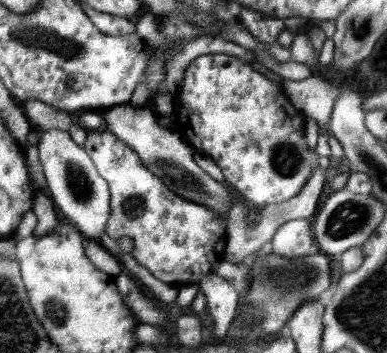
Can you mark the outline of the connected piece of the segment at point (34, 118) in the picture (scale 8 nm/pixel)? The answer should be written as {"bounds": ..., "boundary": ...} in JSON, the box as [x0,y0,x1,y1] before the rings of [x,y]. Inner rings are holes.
{"bounds":[21,100,73,131],"boundary":[[[39,100],[23,101],[21,107],[28,120],[39,126],[42,131],[47,131],[48,129],[68,131],[73,124],[66,111],[52,108]]]}

